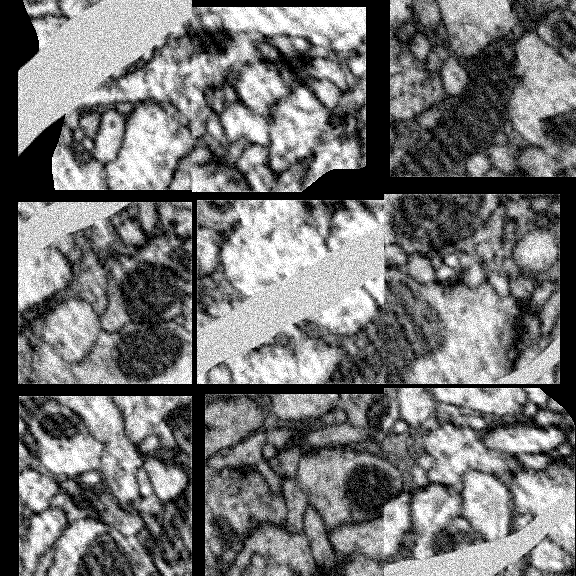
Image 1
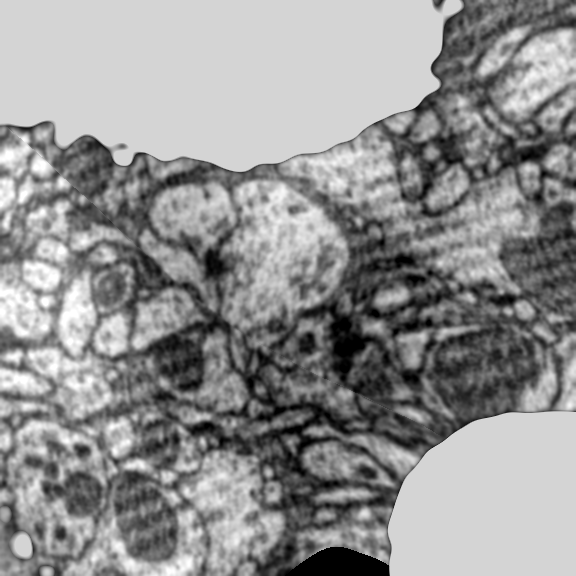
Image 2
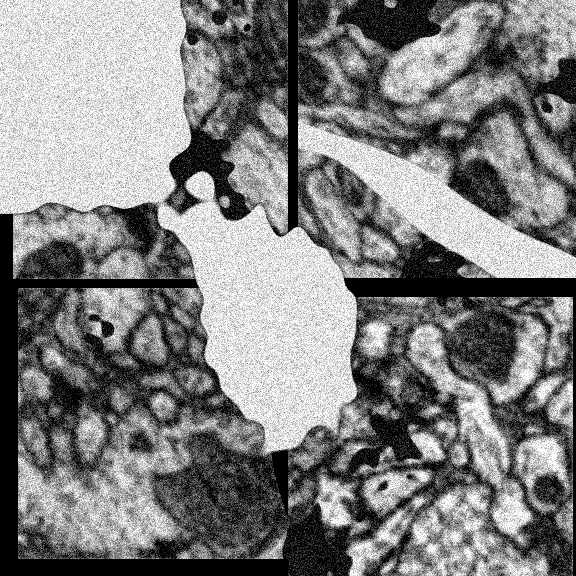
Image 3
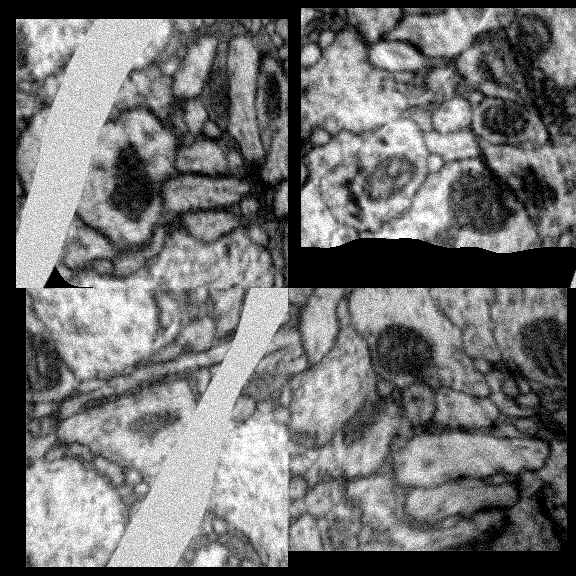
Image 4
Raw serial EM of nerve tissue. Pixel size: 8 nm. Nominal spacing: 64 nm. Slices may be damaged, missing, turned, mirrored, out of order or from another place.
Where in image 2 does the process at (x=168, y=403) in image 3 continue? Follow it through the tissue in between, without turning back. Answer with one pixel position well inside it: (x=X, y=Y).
(x=530, y=177)

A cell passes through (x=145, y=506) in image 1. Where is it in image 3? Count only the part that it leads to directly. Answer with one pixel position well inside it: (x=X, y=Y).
(x=445, y=428)

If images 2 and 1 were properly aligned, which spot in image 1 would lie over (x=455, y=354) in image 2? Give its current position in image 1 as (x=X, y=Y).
(x=471, y=200)

